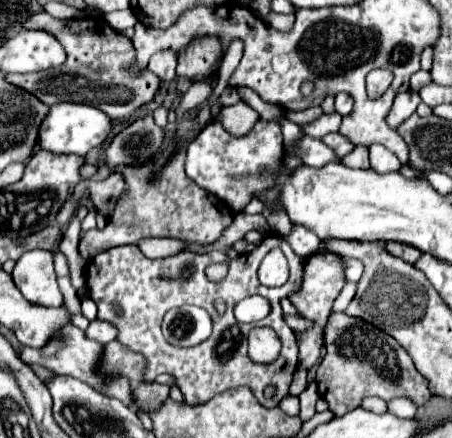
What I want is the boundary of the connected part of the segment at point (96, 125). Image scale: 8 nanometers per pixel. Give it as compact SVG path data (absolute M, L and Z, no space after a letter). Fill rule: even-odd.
M58 102L58 106L50 106L48 116L42 120L38 128L38 140L42 150L50 150L54 154L76 154L84 158L92 148L100 146L106 140L110 130L110 118L102 110L86 104Z

